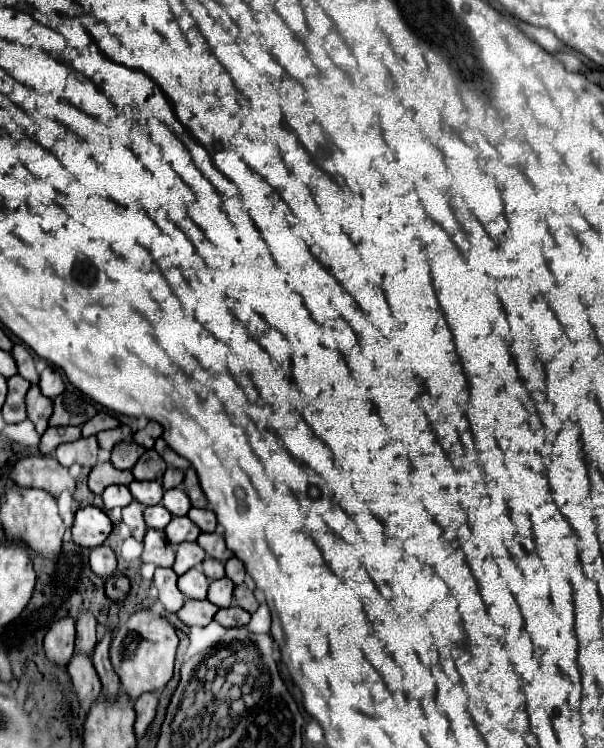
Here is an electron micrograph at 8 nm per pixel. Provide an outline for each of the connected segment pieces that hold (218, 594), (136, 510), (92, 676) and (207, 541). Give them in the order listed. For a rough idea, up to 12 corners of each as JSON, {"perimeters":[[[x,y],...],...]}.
{"perimeters":[[[211,581],[207,599],[217,607],[231,607],[233,581]],[[131,501],[123,507],[123,523],[137,541],[143,541],[147,525],[143,505]],[[73,653],[67,671],[81,707],[89,711],[101,681],[89,655]],[[201,533],[197,543],[217,561],[233,553],[219,533]]]}

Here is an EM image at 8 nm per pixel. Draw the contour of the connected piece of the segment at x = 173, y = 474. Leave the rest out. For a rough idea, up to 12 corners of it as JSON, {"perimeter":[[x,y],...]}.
{"perimeter":[[167,467],[163,489],[173,489],[183,483],[183,471]]}

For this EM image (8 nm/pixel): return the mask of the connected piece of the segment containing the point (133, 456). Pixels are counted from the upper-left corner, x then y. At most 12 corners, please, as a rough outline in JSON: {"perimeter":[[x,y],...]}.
{"perimeter":[[135,441],[113,447],[111,463],[117,469],[133,469],[143,455]]}

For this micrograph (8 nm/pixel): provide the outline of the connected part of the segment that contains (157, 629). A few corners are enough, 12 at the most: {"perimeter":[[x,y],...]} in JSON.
{"perimeter":[[151,609],[111,641],[131,699],[173,677],[177,633]]}

